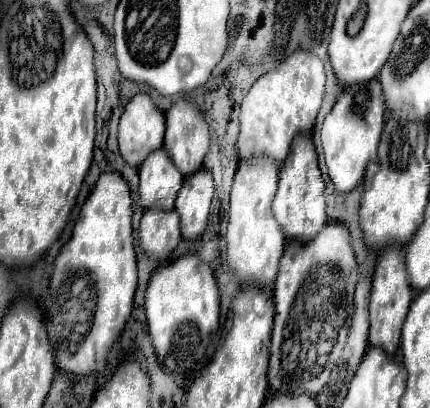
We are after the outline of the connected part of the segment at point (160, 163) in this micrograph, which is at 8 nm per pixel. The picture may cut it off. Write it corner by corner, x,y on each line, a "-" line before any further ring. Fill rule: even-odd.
164,149
154,151
140,167
140,205
144,209
156,207
172,211
182,181
184,175
176,169

